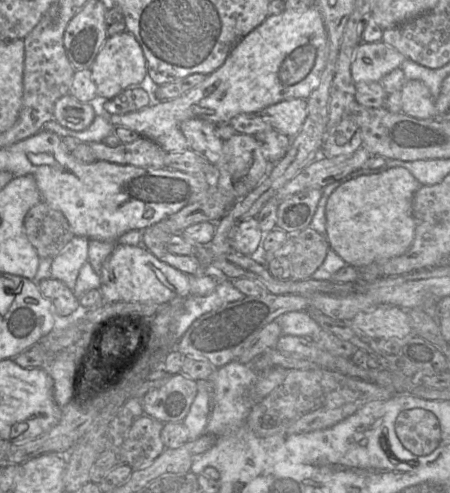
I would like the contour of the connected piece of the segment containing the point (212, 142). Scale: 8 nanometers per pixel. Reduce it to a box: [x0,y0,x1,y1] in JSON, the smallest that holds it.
[180,118,222,166]

